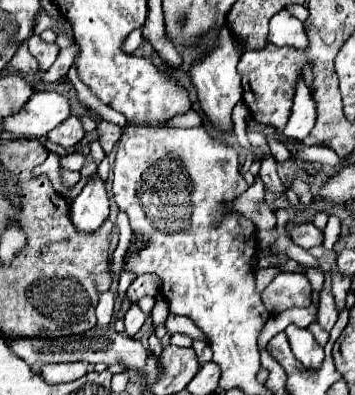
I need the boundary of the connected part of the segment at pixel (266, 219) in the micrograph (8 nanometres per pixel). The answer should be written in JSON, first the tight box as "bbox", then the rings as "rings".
{"bbox":[234,175,276,230],"rings":[[[254,175],[254,183],[248,191],[234,199],[234,209],[252,220],[258,230],[270,230],[276,226],[276,216],[264,199],[264,183],[258,175]]]}

